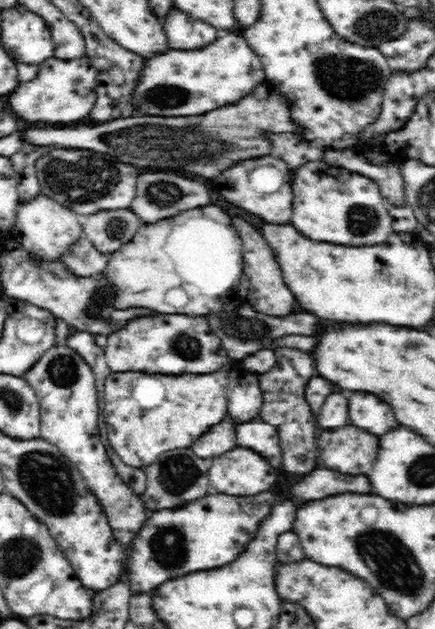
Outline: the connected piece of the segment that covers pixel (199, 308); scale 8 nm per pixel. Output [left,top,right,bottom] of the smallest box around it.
[108,205,244,316]

